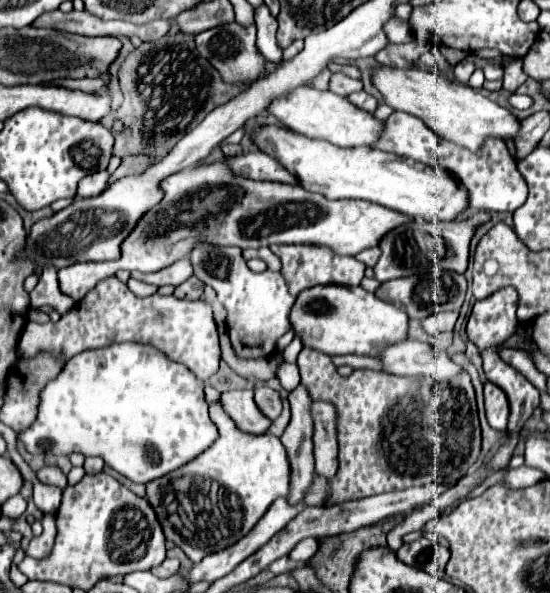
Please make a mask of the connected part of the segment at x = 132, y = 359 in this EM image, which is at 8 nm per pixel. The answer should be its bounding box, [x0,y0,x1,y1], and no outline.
[18,342,218,484]

